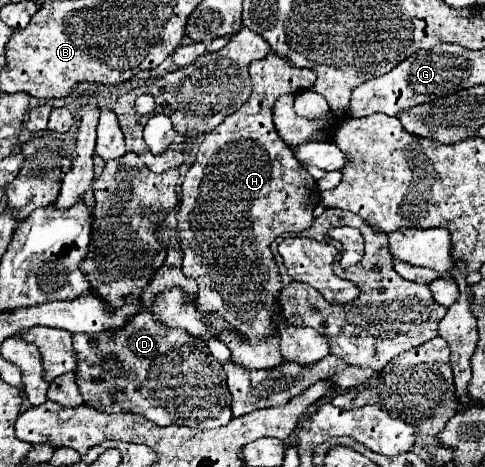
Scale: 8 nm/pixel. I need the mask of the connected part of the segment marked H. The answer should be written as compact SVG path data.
M276 53L266 55L262 61L252 61L248 71L252 77L250 99L236 113L228 115L214 131L206 133L196 161L184 177L182 203L176 213L178 243L184 253L182 271L186 277L196 279L198 283L196 303L200 311L218 313L248 337L248 341L240 341L240 337L232 337L230 333L220 335L220 341L224 341L232 351L232 361L244 365L246 369L274 369L280 367L282 355L278 345L280 339L278 333L272 331L270 317L278 307L278 291L282 289L282 281L278 265L272 263L270 243L282 233L300 233L310 229L314 221L312 209L320 203L320 193L316 181L296 161L292 147L286 145L276 133L272 107L280 95L298 95L312 89L316 75L312 69L296 69L296 65Z

